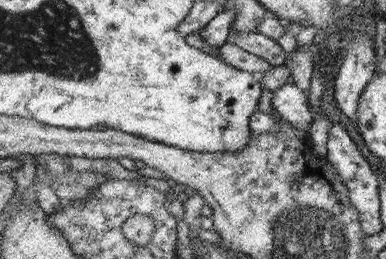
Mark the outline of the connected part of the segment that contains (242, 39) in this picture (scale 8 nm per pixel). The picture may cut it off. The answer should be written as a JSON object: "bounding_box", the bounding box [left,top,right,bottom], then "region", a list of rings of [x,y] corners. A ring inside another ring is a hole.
{"bounding_box":[227,31,285,66],"region":[[[234,31],[229,33],[227,42],[237,44],[241,49],[245,49],[261,59],[265,59],[272,66],[282,65],[285,61],[285,51],[276,40],[261,35],[256,31]]]}

